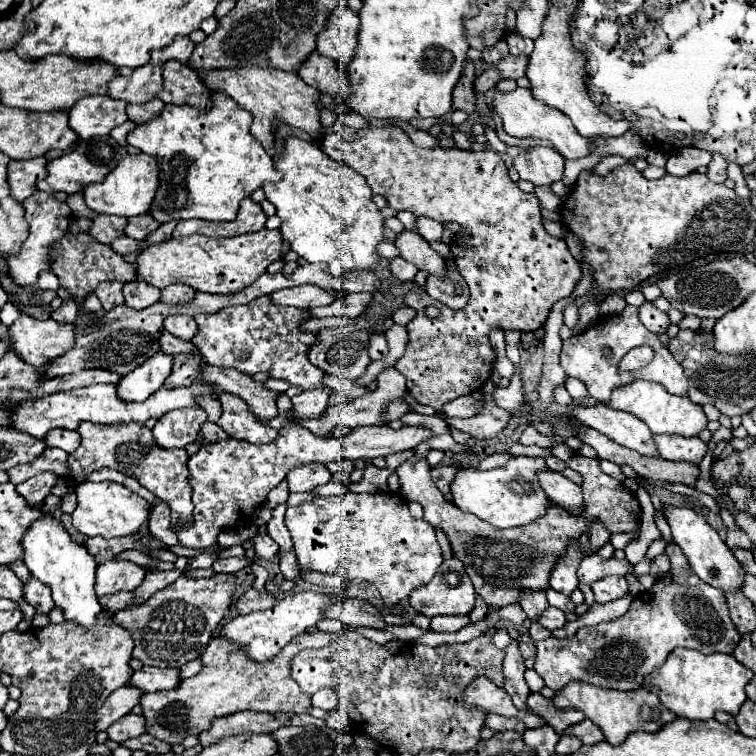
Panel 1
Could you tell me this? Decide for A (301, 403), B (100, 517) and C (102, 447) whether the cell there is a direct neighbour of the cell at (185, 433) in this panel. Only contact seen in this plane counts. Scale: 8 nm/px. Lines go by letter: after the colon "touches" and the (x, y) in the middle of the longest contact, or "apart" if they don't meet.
A: apart
B: apart
C: touches (164, 446)

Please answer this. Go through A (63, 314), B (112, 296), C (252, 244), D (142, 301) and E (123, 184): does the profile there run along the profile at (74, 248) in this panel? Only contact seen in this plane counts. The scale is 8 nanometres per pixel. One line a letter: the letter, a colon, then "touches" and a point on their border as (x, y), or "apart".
A: touches (73, 300)
B: touches (108, 280)
C: touches (136, 270)
D: touches (130, 280)
E: apart

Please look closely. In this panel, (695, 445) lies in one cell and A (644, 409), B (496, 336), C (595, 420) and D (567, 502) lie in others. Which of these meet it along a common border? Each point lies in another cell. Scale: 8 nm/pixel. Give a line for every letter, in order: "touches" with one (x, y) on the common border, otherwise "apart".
A: touches (675, 434)
B: apart
C: touches (656, 445)
D: apart

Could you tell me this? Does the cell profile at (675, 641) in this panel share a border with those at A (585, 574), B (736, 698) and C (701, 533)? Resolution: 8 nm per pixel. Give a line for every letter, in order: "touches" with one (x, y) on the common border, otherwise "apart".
A: apart
B: touches (685, 648)
C: touches (707, 582)

